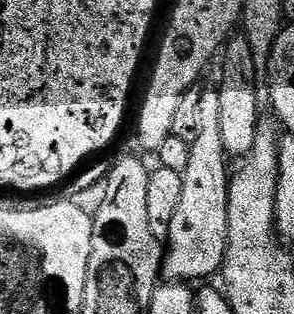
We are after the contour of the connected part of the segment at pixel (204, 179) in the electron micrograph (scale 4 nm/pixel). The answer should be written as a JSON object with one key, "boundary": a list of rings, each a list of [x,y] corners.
{"boundary":[[[204,89],[201,96],[201,129],[197,132],[197,140],[193,140],[189,148],[189,164],[185,167],[183,175],[183,183],[181,184],[181,205],[177,207],[177,212],[173,216],[173,224],[169,224],[169,236],[165,240],[165,253],[163,255],[162,277],[169,282],[181,282],[184,284],[194,283],[194,278],[207,278],[210,274],[218,275],[223,268],[223,257],[227,251],[227,205],[229,204],[229,169],[227,170],[227,162],[229,156],[225,152],[225,143],[221,141],[221,96],[218,89]]]}

